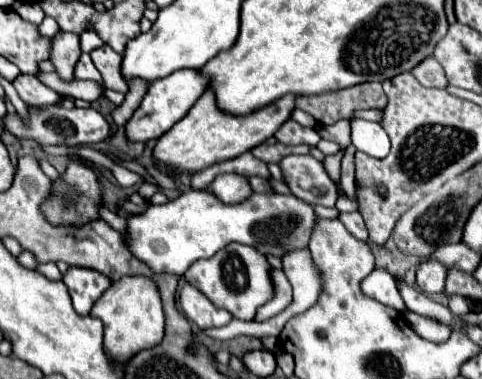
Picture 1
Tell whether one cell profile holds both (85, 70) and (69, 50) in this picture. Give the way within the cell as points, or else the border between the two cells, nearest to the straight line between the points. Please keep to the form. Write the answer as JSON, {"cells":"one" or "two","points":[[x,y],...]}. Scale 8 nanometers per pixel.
{"cells":"two","points":[[75,80],[73,71],[76,62],[78,62],[78,60],[80,59],[81,53]]}

